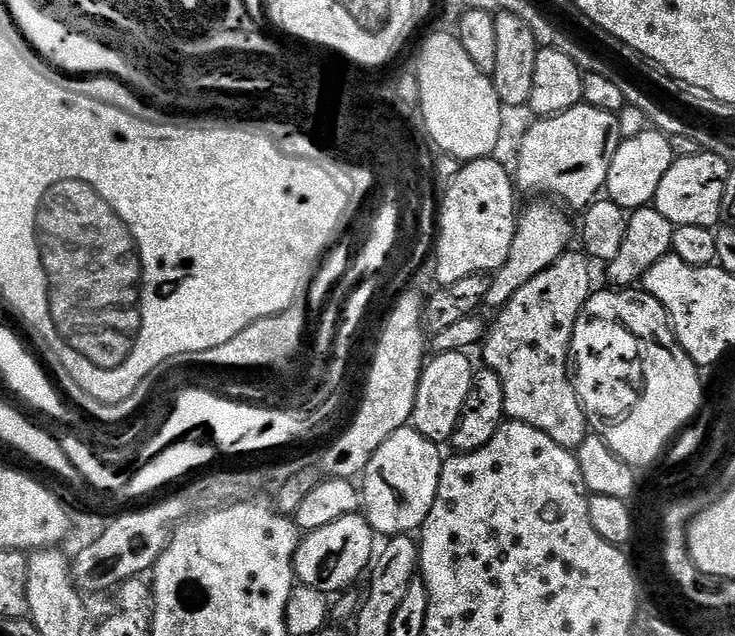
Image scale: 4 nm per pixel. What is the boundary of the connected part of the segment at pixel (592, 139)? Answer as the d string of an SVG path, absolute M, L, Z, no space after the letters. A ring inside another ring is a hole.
M581 102L562 114L532 123L536 124L529 126L516 152L515 187L521 193L545 192L545 197L569 209L587 208L605 191L608 182L610 162L621 141L617 117Z

